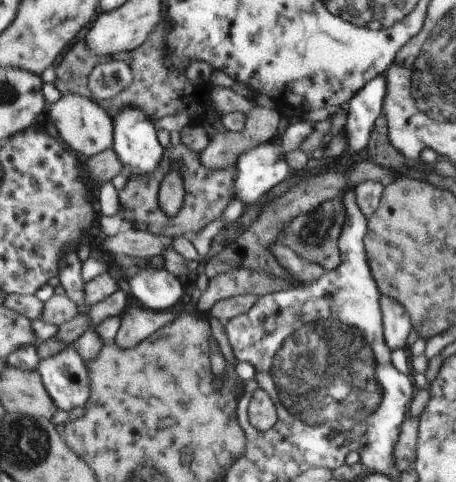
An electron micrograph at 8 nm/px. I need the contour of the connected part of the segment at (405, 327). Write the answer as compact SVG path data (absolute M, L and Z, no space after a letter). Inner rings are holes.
M381 295L379 303L384 316L384 337L389 348L395 350L406 346L405 338L413 326L409 313L399 301L388 296Z

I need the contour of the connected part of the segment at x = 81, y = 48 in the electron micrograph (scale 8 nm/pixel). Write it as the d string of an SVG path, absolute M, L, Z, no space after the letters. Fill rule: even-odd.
M79 38L55 65L54 87L62 96L71 92L90 97L86 86L88 75L97 63L104 62L105 59L89 54L89 48L84 40Z

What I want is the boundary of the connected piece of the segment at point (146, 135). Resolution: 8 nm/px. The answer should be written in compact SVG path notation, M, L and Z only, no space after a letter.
M124 108L111 117L115 125L111 147L116 159L129 169L129 176L149 174L163 154L153 120L138 108Z

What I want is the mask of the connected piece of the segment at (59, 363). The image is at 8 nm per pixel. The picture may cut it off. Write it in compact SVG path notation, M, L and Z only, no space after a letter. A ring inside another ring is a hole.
M66 343L53 356L41 359L35 370L59 410L69 411L86 403L89 396L87 371L73 343Z

